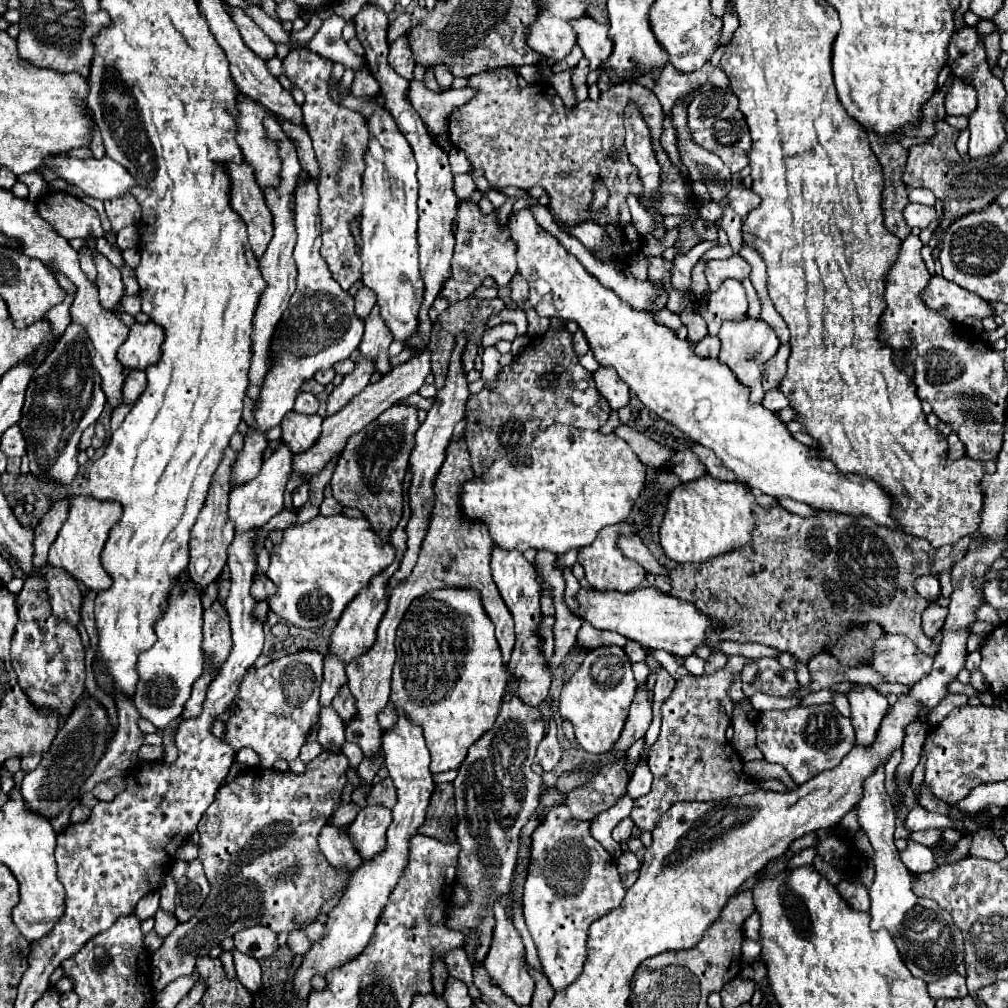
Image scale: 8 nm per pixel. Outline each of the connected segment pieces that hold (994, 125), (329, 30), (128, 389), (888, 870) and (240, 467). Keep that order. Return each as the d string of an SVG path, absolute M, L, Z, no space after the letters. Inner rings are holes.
M961 27L955 29L949 45L947 45L947 65L951 67L951 73L959 79L967 79L969 85L977 91L977 111L973 111L973 115L969 115L969 131L971 131L971 139L969 139L969 157L977 159L979 155L989 155L999 151L1001 143L1007 139L1005 133L1005 117L1001 113L1003 107L1003 99L1005 99L1005 89L1001 85L1001 79L997 79L991 73L991 67L987 65L985 59L985 49L983 49L983 41L981 35L977 33L975 27Z
M333 15L323 21L323 27L303 47L333 61L333 63L341 63L345 69L359 71L361 67L367 67L367 59L363 55L355 55L347 47L347 41L341 35L343 27L345 27L345 21L337 15Z
M131 371L127 375L125 387L123 387L123 399L125 399L125 403L135 403L139 399L139 395L145 391L145 387L147 387L145 371Z
M877 767L869 779L863 783L863 799L857 803L857 821L861 829L867 833L875 855L875 881L869 887L871 895L871 929L887 929L899 949L899 955L907 969L923 979L925 983L943 979L945 975L957 969L959 963L963 963L963 937L961 929L953 923L951 915L941 909L937 903L925 897L917 897L911 891L911 873L901 863L897 847L893 845L893 833L895 833L895 809L891 803L891 797L887 795L887 789L883 785L885 771L883 767ZM941 939L941 943L939 943Z
M307 177L301 181L295 191L295 225L297 225L297 245L295 245L295 261L297 261L297 291L293 293L289 307L283 313L281 323L275 329L271 343L271 361L273 367L265 377L265 385L261 389L259 405L253 407L253 415L257 421L257 431L249 429L245 437L245 447L239 451L237 463L233 467L233 485L241 485L251 481L259 469L263 451L267 447L265 431L279 425L285 413L293 409L295 397L299 395L299 387L305 379L311 379L317 369L329 369L337 361L343 361L353 355L363 337L363 321L353 313L353 297L333 281L327 263L319 255L321 249L321 221L319 221L319 199L317 199L317 181Z

